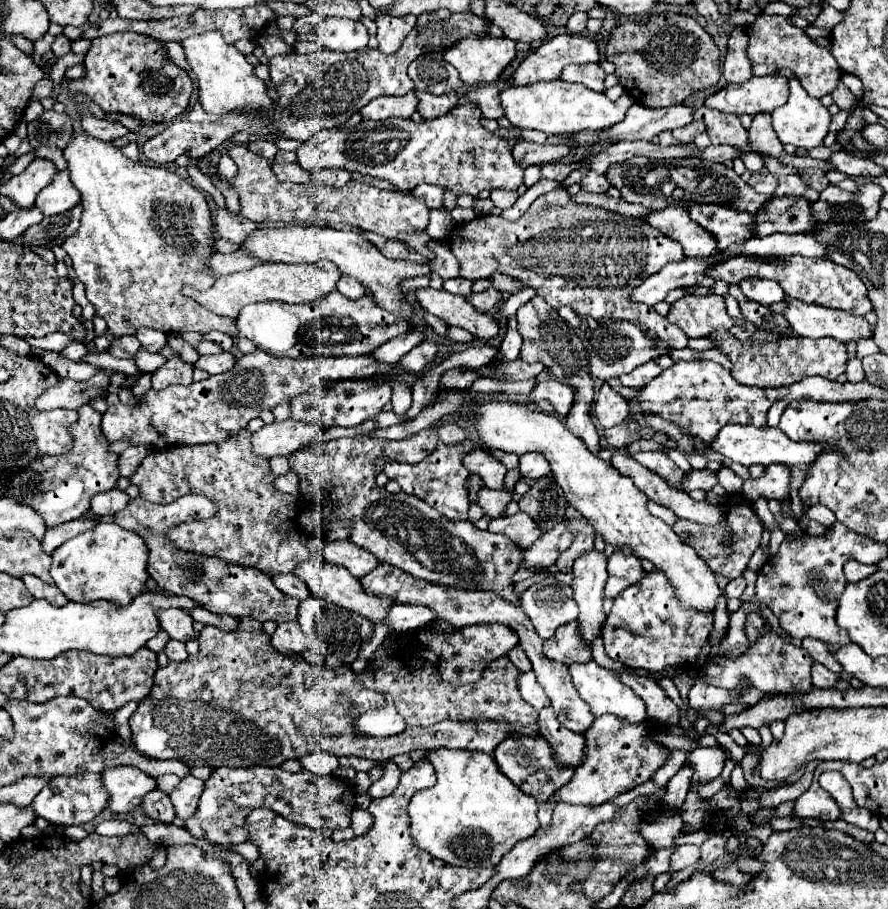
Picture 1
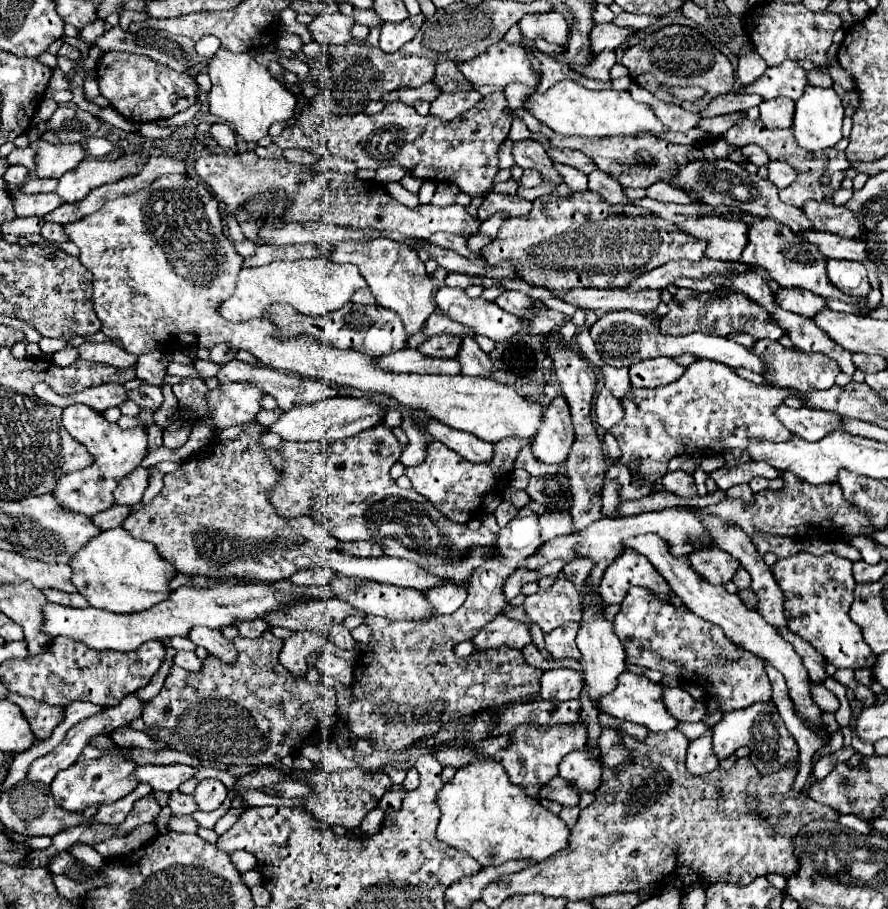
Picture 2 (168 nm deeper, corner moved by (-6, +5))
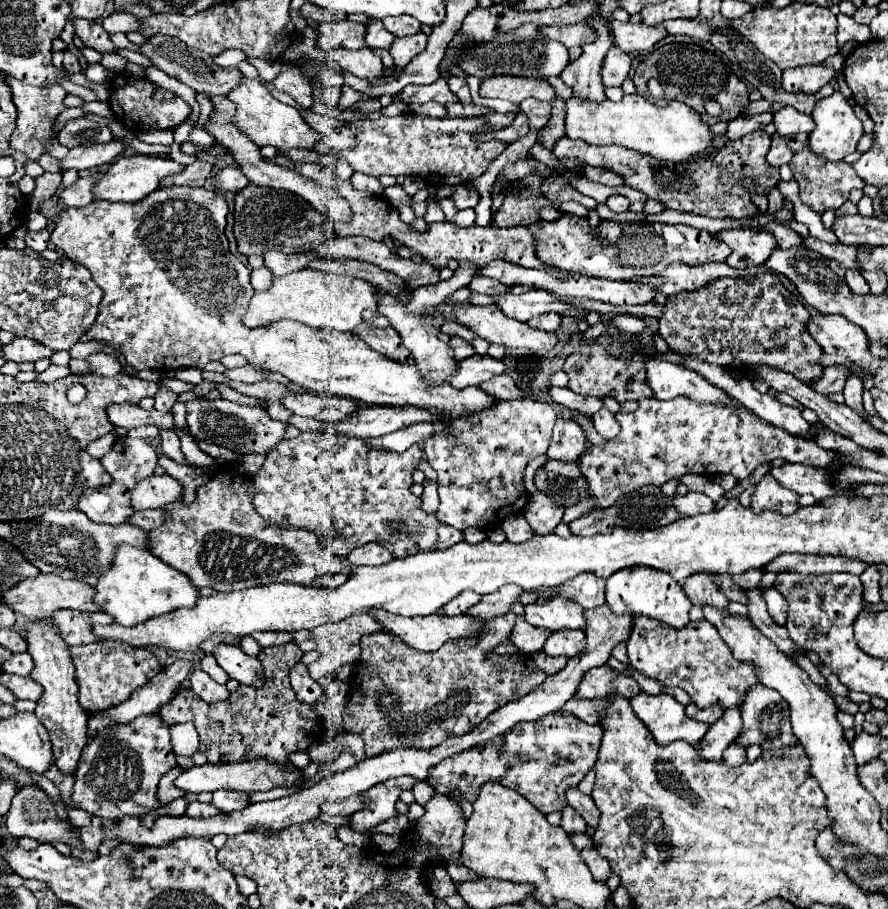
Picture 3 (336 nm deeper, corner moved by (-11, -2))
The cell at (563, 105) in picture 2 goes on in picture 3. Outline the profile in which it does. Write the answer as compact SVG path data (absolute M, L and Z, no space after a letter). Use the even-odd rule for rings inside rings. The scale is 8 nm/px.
M639 93L623 95L621 101L593 103L589 99L569 97L565 99L565 133L569 139L581 139L589 145L621 145L639 153L655 155L657 159L679 163L681 159L693 159L699 153L723 147L723 135L711 135L699 115L685 103L671 101L665 107L647 103Z

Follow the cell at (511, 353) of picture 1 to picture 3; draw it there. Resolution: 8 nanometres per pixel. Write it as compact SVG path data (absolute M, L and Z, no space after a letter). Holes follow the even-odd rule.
M565 213L557 221L541 221L529 225L535 237L535 255L541 263L547 263L559 271L573 271L587 277L603 277L615 281L629 281L633 277L659 275L673 261L687 265L705 265L711 261L725 261L729 247L713 239L707 231L693 229L689 225L649 223L649 221L613 221L601 219L597 235L585 217Z

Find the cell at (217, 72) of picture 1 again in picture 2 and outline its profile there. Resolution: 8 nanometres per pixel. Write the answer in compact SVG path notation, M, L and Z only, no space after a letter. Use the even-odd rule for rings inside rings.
M220 48L214 54L208 76L212 80L212 90L208 92L210 114L232 124L236 134L246 142L258 142L268 134L268 128L274 122L286 122L294 116L296 98L278 80L272 78L264 64L258 64L248 52L234 54Z

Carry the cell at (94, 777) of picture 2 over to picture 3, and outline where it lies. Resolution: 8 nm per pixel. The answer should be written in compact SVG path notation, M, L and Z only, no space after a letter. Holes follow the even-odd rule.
M147 715L135 719L129 727L111 727L111 731L105 733L109 735L87 739L75 769L71 801L87 813L113 821L123 815L141 817L157 809L157 783L177 765L169 743L169 727L159 719L159 715Z

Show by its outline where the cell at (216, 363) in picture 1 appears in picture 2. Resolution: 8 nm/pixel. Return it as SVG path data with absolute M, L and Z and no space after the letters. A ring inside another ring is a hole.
M232 360L232 362L224 364L216 378L218 378L220 384L226 384L226 382L248 382L248 384L254 384L256 388L262 388L264 394L270 394L278 402L278 408L284 410L284 412L292 410L294 406L300 406L300 404L314 404L314 402L338 396L338 388L328 386L328 384L324 384L320 380L308 380L308 378L302 378L302 376L284 374L284 372L278 372L274 368L268 368L268 366L250 366L250 364L244 364L240 360Z

